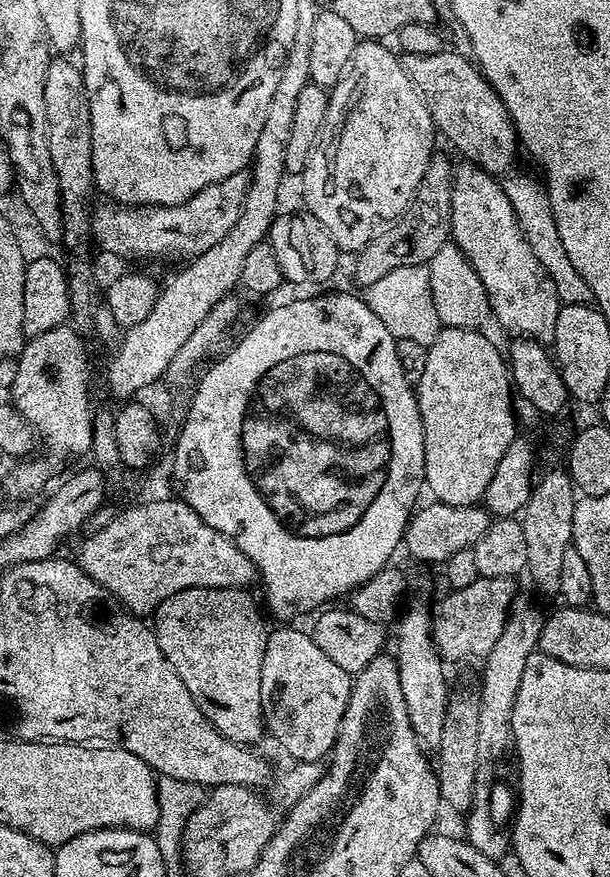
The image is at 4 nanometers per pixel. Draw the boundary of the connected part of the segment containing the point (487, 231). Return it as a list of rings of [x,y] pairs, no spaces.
[[[467,162],[461,163],[455,169],[452,178],[452,197],[450,198],[450,226],[452,227],[452,235],[450,237],[451,243],[457,244],[462,250],[462,254],[466,254],[466,258],[470,262],[470,266],[474,266],[474,270],[478,270],[478,278],[482,278],[482,286],[486,286],[486,294],[488,295],[488,307],[494,320],[497,320],[506,331],[509,332],[509,337],[523,338],[526,340],[537,340],[540,344],[545,346],[551,345],[554,338],[555,327],[558,326],[558,314],[562,307],[559,294],[555,289],[554,282],[551,281],[550,274],[543,269],[543,266],[538,262],[537,255],[530,248],[530,243],[526,240],[525,234],[522,232],[518,218],[515,217],[515,212],[512,206],[510,206],[510,200],[506,198],[506,194],[503,192],[503,186],[501,181],[497,177],[492,176],[488,172],[484,172],[482,169],[476,167],[474,164]]]

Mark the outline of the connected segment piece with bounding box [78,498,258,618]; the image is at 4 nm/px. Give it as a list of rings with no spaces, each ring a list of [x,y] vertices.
[[[179,498],[145,505],[133,503],[105,528],[84,540],[80,569],[116,597],[134,616],[148,618],[170,594],[191,588],[242,588],[257,579],[250,558],[221,532],[215,532],[196,511]]]

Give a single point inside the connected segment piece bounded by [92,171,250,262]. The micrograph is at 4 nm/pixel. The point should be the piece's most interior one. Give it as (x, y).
(154, 232)

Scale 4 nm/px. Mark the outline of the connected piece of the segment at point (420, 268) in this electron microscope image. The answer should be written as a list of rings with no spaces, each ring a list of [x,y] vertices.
[[[428,265],[398,266],[390,270],[390,274],[378,278],[378,282],[367,288],[362,299],[370,306],[370,310],[374,310],[374,314],[378,314],[382,326],[386,326],[386,330],[390,330],[397,340],[409,339],[427,346],[434,342],[434,338],[438,338],[442,325],[438,310],[434,310],[434,294],[430,294]]]

